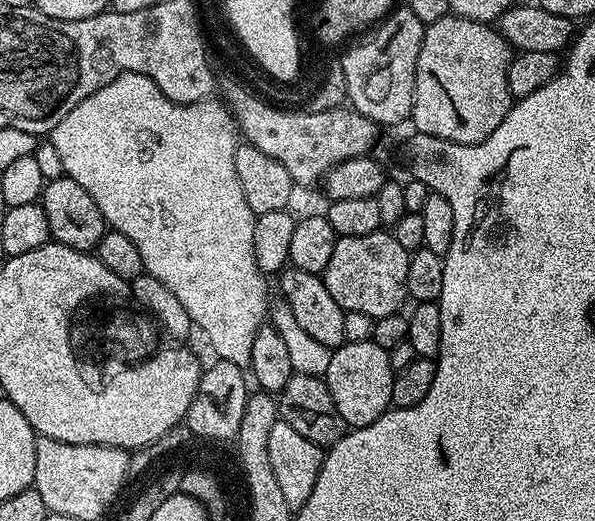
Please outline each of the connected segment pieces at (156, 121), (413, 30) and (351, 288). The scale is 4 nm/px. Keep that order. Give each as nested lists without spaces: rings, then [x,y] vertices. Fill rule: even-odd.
[[[123,72],[106,86],[94,90],[90,98],[82,98],[58,122],[50,134],[50,143],[58,150],[58,158],[62,158],[64,175],[74,178],[94,198],[111,231],[126,234],[138,246],[144,272],[158,278],[178,297],[193,325],[208,335],[215,355],[247,369],[254,334],[258,334],[270,312],[268,284],[254,258],[257,215],[246,203],[238,170],[234,170],[238,129],[231,112],[217,100],[179,104],[166,98],[149,76]]]
[[[406,6],[393,7],[392,11],[363,37],[365,40],[361,44],[353,43],[353,48],[344,57],[339,57],[338,63],[345,71],[347,99],[351,107],[373,124],[391,126],[411,117],[416,63],[422,50],[425,27],[418,14],[414,14],[414,10]]]
[[[388,230],[361,236],[341,236],[334,246],[334,254],[330,254],[330,262],[324,267],[322,279],[326,290],[330,290],[330,298],[334,298],[334,302],[338,302],[338,306],[345,312],[357,312],[373,318],[394,314],[400,312],[403,309],[404,300],[409,299],[406,286],[409,255],[402,246],[398,246],[398,242]]]

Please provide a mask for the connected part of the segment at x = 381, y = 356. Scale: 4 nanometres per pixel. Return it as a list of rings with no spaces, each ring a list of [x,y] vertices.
[[[372,339],[366,342],[345,342],[335,349],[323,380],[328,384],[334,406],[338,408],[349,429],[370,426],[370,422],[389,411],[394,373],[390,366],[388,349],[378,346]]]

